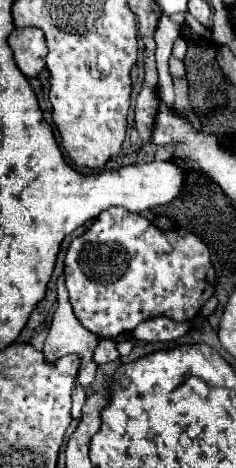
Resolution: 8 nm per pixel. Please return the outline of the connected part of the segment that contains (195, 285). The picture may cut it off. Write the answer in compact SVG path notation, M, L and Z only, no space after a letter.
M122 207L106 209L84 235L72 239L66 253L64 279L74 315L88 331L98 337L98 347L94 351L96 363L114 361L118 357L116 337L120 333L134 331L134 327L146 319L168 317L176 323L192 321L202 305L212 297L216 287L216 273L210 263L210 251L194 233L184 229L160 229L146 217L130 213Z

